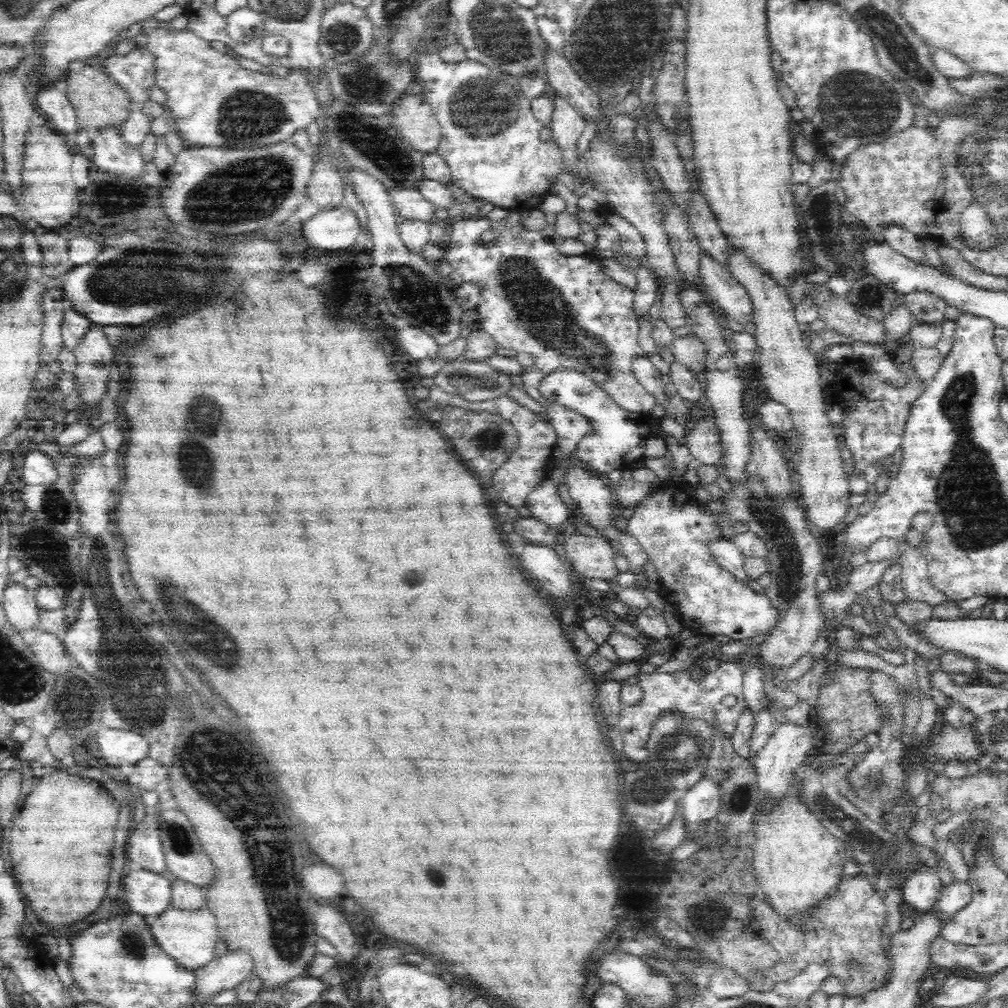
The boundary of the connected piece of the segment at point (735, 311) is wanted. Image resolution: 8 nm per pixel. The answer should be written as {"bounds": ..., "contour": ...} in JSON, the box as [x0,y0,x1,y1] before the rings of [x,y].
{"bounds":[698,247,753,325],"contour":[[[701,247],[698,277],[704,283],[709,299],[722,311],[727,312],[727,316],[734,322],[739,322],[741,325],[752,323],[750,314],[753,307],[745,288],[732,278],[726,267]]]}

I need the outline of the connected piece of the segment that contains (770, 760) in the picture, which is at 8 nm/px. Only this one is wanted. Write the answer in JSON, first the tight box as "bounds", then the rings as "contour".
{"bounds":[752,699,814,802],"contour":[[[766,699],[766,702],[766,709],[771,712],[776,724],[774,724],[774,732],[768,736],[766,744],[757,752],[752,764],[757,775],[757,789],[763,796],[763,800],[774,802],[778,796],[786,792],[793,773],[802,766],[805,756],[813,750],[814,735],[808,727],[796,725],[787,715],[783,714],[783,710],[788,707],[769,699]]]}

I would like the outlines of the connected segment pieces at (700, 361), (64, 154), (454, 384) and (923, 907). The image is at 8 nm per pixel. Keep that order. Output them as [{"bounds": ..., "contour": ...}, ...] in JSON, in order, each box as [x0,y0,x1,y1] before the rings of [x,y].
[{"bounds":[668,335,706,376],"contour":[[[685,335],[676,337],[670,342],[668,348],[674,355],[674,360],[684,364],[690,372],[701,376],[706,362],[706,353],[700,339],[696,335]]]},{"bounds":[22,126,81,229],"contour":[[[30,126],[25,136],[24,166],[22,166],[22,202],[28,219],[38,222],[46,229],[68,226],[72,218],[78,217],[81,190],[72,180],[70,164],[73,156],[64,144],[63,136],[52,128]]]},{"bounds":[434,358,512,402],"contour":[[[461,358],[445,362],[444,366],[434,374],[434,385],[439,386],[450,395],[458,395],[470,402],[482,402],[504,395],[504,392],[512,386],[510,378],[504,372],[494,370],[486,363],[468,362]]]},{"bounds":[900,865,942,914],"contour":[[[922,865],[901,884],[900,894],[902,896],[902,903],[905,906],[910,906],[915,914],[932,911],[940,898],[941,887],[942,883],[936,871],[932,867],[928,867],[928,865]]]}]

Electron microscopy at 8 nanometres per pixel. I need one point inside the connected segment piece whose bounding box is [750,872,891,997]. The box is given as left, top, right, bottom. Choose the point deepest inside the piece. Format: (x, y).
(847, 925)

